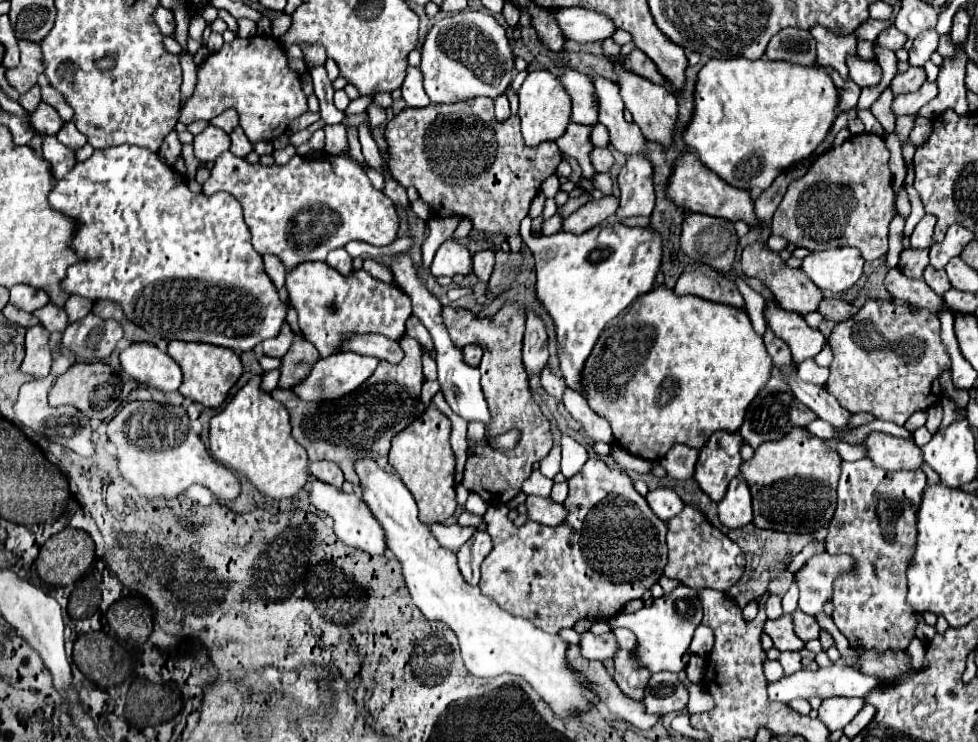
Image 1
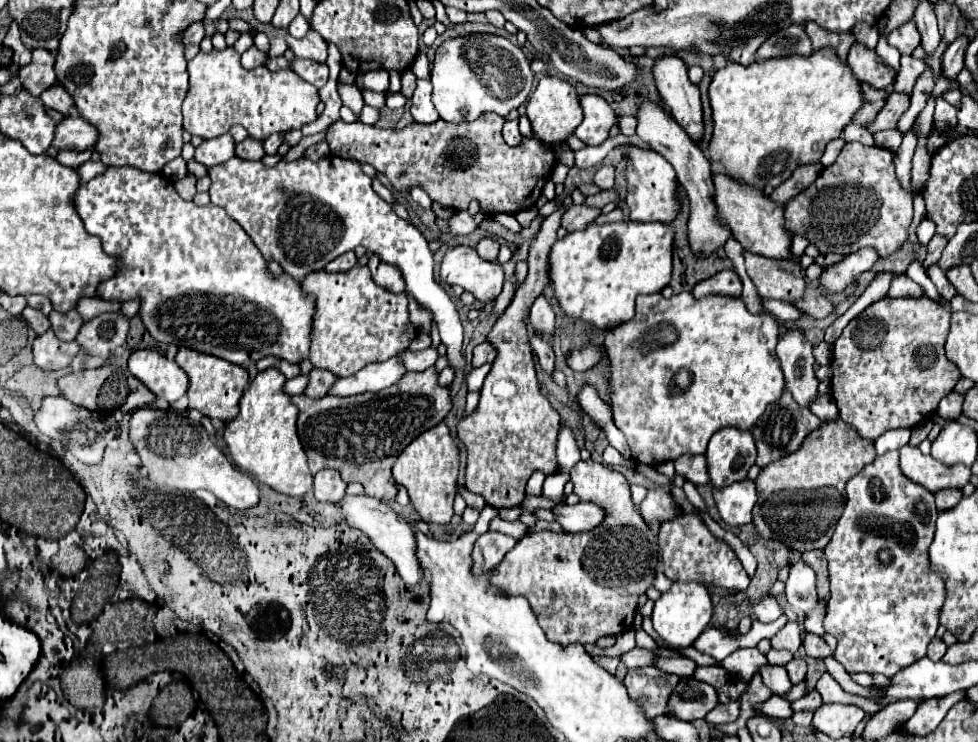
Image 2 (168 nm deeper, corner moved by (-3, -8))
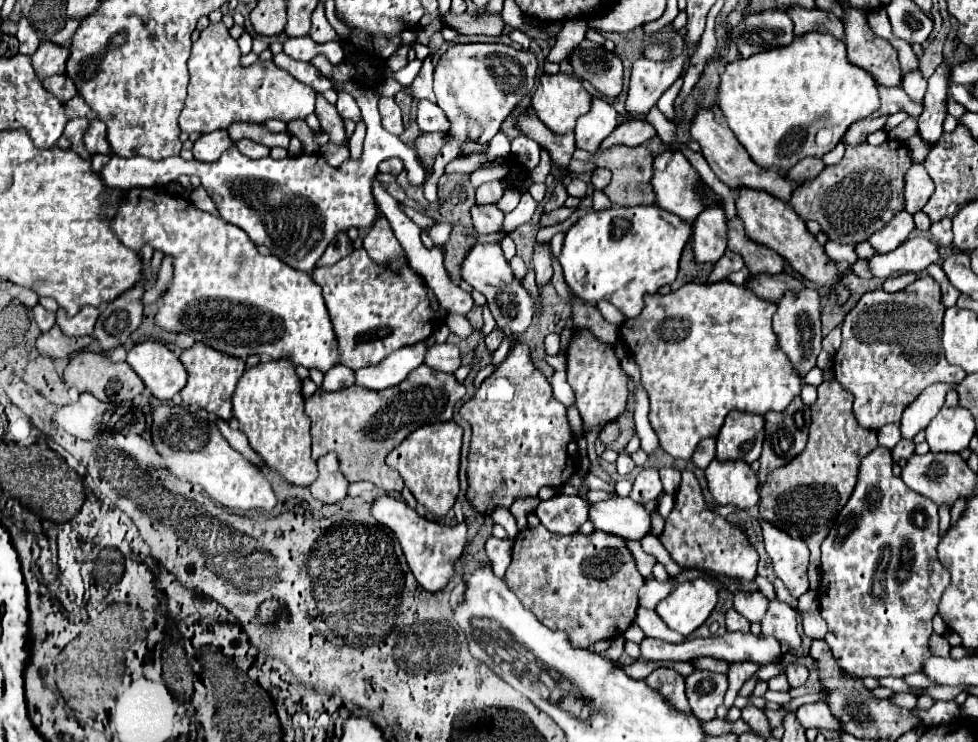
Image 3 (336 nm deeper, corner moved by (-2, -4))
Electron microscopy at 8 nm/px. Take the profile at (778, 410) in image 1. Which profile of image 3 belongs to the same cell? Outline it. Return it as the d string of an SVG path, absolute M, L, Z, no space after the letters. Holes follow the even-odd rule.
M795 398L785 412L767 412L765 422L767 438L763 442L763 454L759 458L761 462L761 468L757 472L759 484L765 482L771 470L785 466L805 450L811 412L809 406L801 402L801 398ZM795 414L799 414L799 426L795 422Z

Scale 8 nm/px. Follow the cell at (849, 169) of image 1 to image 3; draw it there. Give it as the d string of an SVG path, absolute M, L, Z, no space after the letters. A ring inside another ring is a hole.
M885 140L881 146L845 146L845 156L839 164L827 166L815 180L801 184L791 198L791 206L801 214L803 220L817 220L821 230L829 234L829 240L849 244L849 242L865 242L877 230L881 230L899 210L903 210L903 188L905 188L905 172L911 168L909 146L905 140Z

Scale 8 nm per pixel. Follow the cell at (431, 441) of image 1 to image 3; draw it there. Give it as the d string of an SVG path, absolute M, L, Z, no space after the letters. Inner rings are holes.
M437 422L431 426L421 426L411 432L397 448L387 456L387 466L403 476L405 486L411 490L415 500L425 506L435 516L445 516L457 494L459 494L459 458L461 458L463 428L451 422Z

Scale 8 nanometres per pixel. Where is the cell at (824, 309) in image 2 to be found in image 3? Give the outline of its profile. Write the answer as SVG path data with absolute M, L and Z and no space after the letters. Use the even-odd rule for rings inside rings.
M749 274L745 286L759 294L759 298L779 302L783 290L801 290L803 282L789 274Z

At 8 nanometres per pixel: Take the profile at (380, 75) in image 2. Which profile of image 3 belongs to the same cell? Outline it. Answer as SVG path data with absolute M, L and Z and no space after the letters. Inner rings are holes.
M413 60L411 64L407 64L407 66L405 66L403 70L399 70L399 72L385 70L385 78L395 78L399 84L403 84L403 86L409 86L409 84L415 80L415 76L419 74L421 66L423 66L423 62L421 62L421 60Z

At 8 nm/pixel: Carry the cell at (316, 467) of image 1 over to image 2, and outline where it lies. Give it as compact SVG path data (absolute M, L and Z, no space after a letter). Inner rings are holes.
M326 468L314 476L314 496L320 502L336 504L346 494L346 482L340 478L338 470Z

